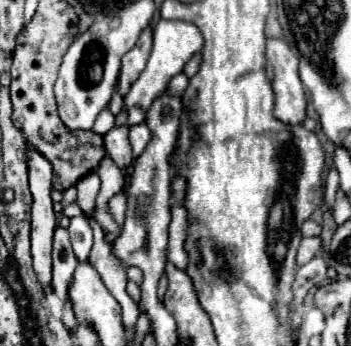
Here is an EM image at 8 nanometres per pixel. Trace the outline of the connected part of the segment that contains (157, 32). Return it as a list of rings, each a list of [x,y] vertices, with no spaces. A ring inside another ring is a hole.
[[[161,18],[153,26],[153,50],[151,50],[151,56],[149,56],[149,62],[147,62],[145,70],[141,72],[141,76],[133,82],[129,94],[125,96],[123,110],[129,112],[129,108],[133,108],[133,106],[139,106],[141,110],[149,110],[149,106],[163,94],[169,80],[175,74],[179,74],[183,70],[183,66],[189,62],[189,58],[193,54],[197,54],[201,48],[203,48],[203,36],[197,30],[197,26],[193,26],[191,22],[183,22],[183,20]]]

